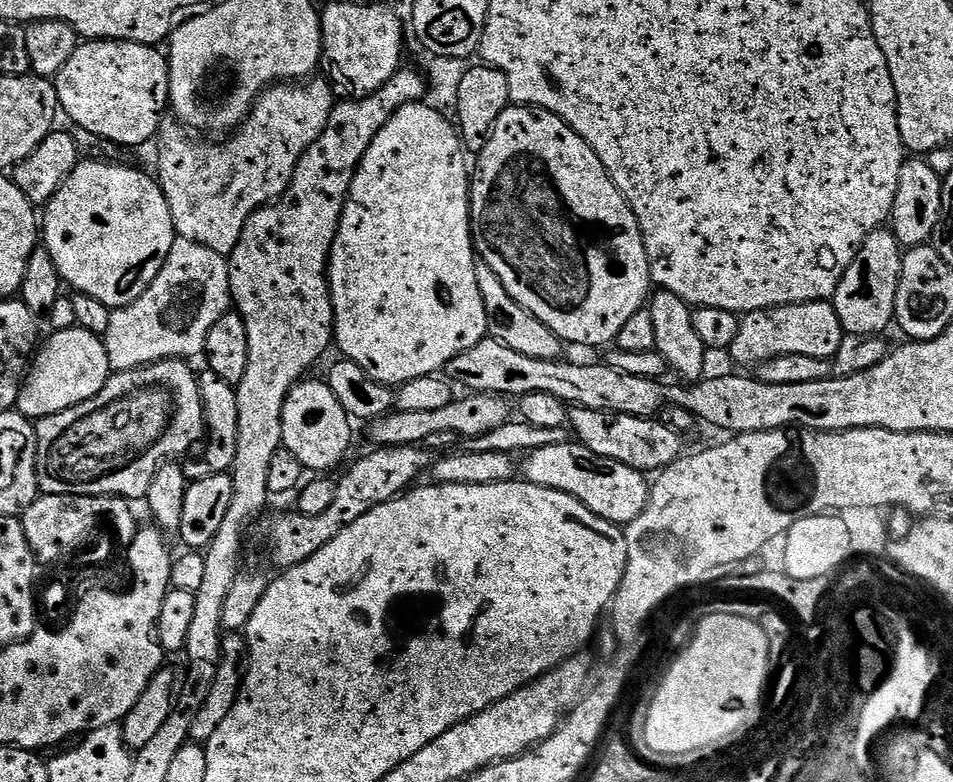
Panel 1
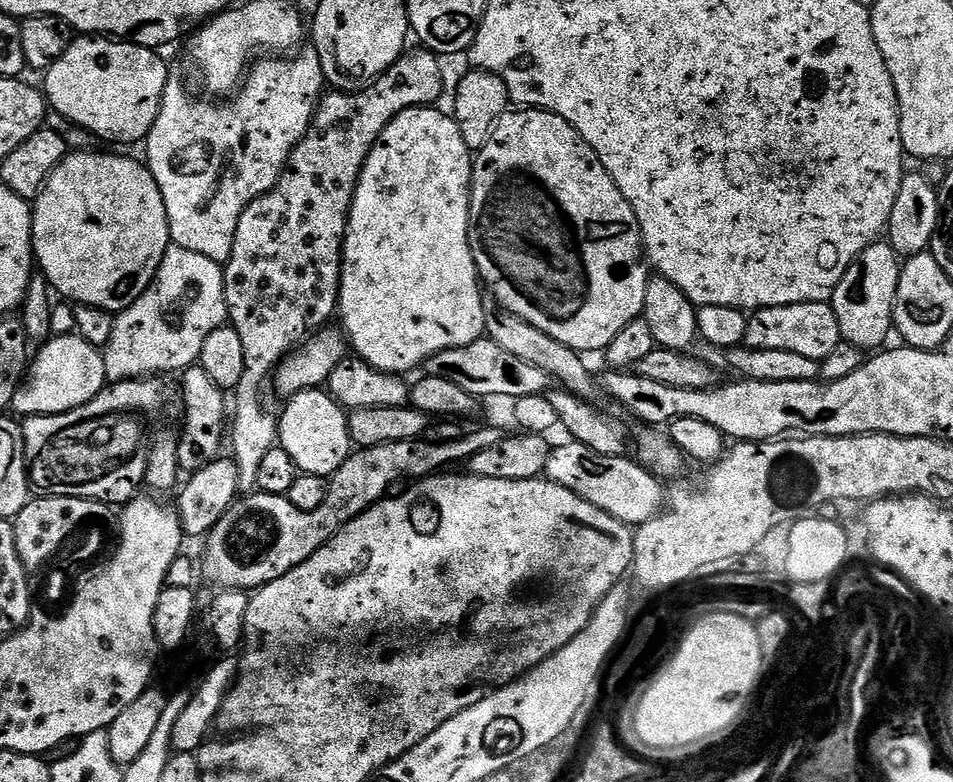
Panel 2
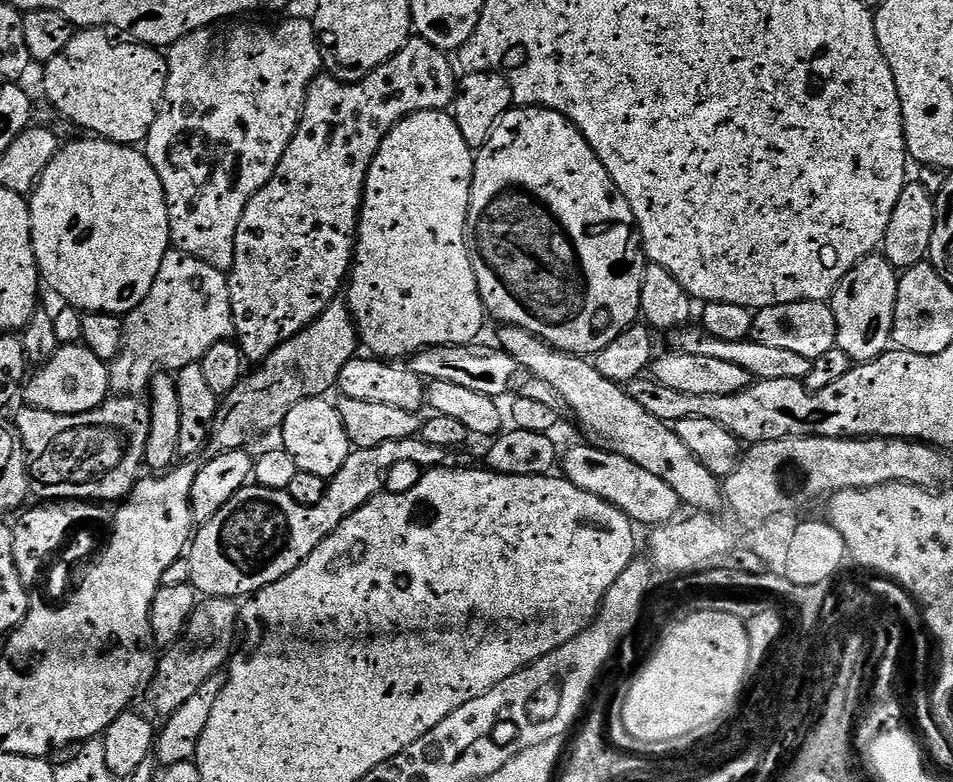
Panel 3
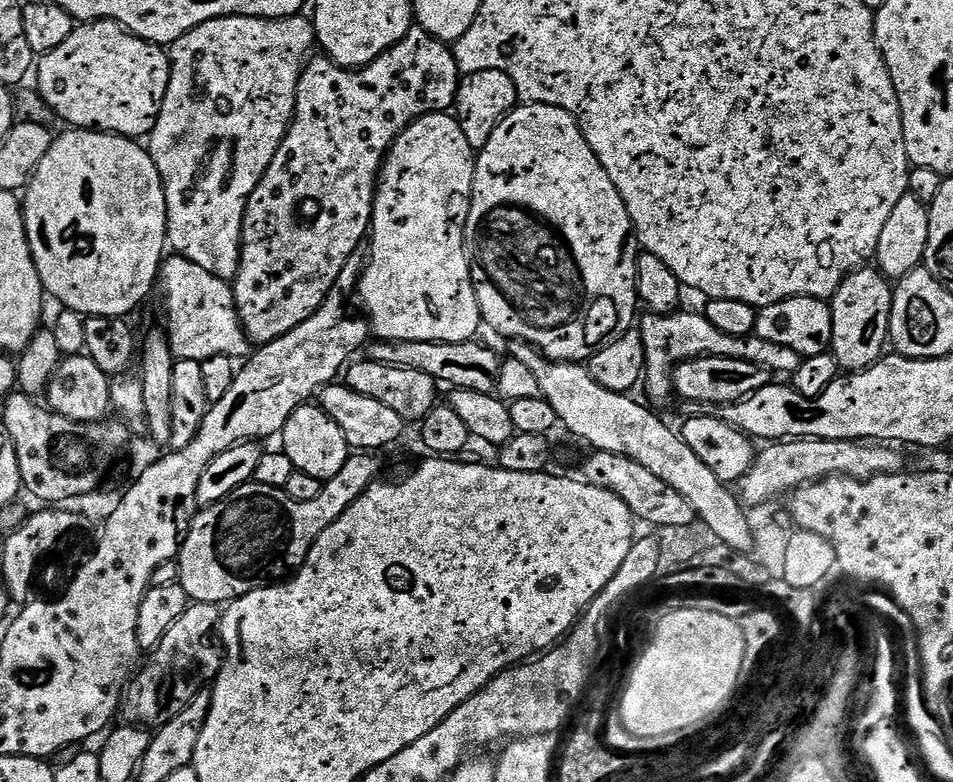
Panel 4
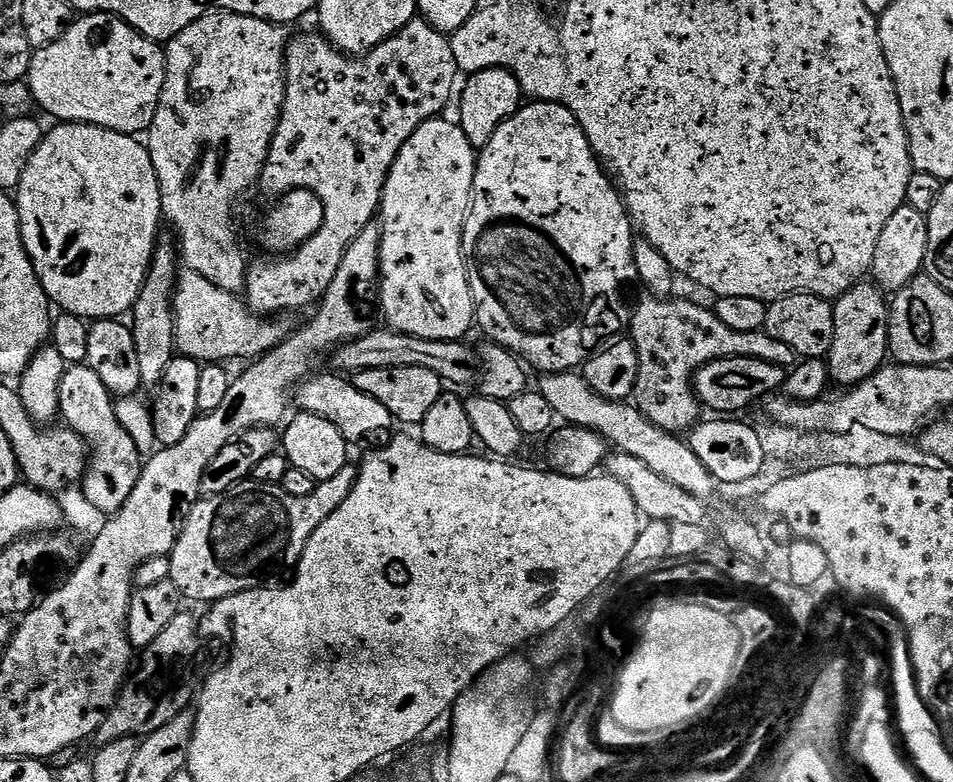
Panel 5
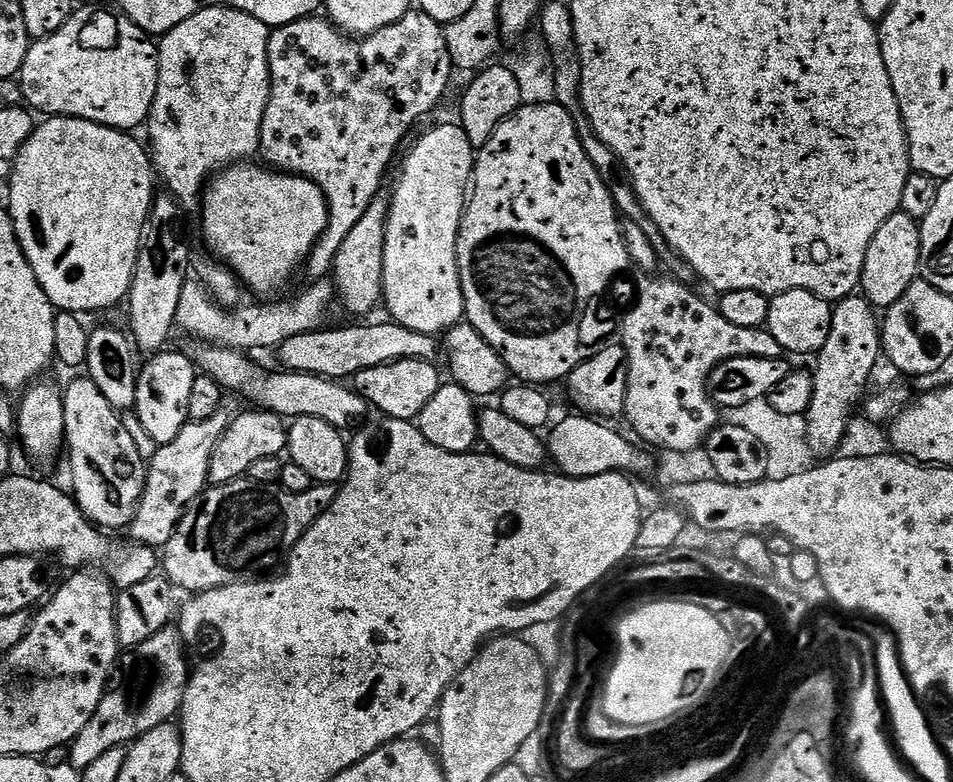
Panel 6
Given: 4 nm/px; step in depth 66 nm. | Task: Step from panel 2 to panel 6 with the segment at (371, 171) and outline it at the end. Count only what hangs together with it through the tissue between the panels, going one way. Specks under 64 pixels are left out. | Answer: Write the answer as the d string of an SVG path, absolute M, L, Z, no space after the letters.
M456 122L440 124L417 138L416 145L409 150L408 157L400 168L396 189L390 192L382 304L385 309L388 307L388 312L392 315L389 317L395 323L427 336L439 337L465 319L456 247L460 224L464 221L466 197L470 192L472 169L475 167L476 152L470 138L466 138L464 129Z

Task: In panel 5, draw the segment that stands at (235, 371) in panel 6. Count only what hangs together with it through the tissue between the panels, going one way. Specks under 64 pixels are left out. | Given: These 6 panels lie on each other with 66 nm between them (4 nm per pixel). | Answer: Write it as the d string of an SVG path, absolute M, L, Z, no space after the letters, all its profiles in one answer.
M335 371L332 372L324 372L321 376L309 375L296 385L294 404L295 407L297 404L300 412L326 418L326 422L335 426L338 434L342 434L342 438L349 442L364 440L367 436L376 436L379 432L386 431L388 427L393 427L394 421L390 410L386 410L382 402L370 398L370 394L362 394L362 390L358 390L358 386L354 386L351 379Z

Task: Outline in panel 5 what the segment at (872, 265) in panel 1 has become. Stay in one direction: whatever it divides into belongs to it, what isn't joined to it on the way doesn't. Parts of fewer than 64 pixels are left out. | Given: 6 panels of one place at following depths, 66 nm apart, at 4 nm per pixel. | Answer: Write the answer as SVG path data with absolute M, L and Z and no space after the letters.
M872 282L855 284L848 292L843 292L835 301L834 342L826 357L828 375L840 386L860 384L884 367L890 356L888 346L889 301Z

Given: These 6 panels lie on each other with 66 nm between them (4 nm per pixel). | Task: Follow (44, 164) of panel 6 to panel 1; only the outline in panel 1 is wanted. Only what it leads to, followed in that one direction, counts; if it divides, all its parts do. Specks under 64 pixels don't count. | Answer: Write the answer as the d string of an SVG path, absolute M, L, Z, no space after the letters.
M81 159L42 212L42 246L54 258L61 281L67 287L69 284L72 292L90 294L90 298L98 298L98 302L113 310L134 302L152 285L178 238L159 183L128 167L127 163Z

